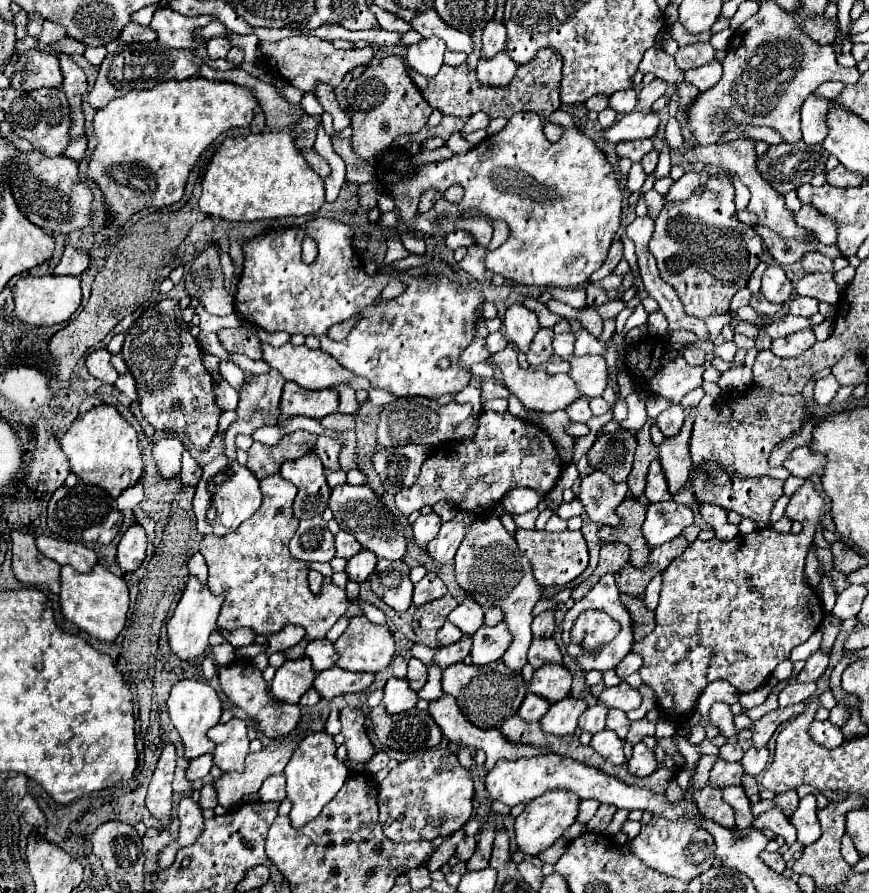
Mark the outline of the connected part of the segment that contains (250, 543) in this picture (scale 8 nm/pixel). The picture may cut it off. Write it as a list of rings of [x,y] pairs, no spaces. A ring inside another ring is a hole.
[[[280,475],[274,477],[266,477],[260,481],[260,489],[264,495],[264,501],[260,505],[260,509],[254,513],[254,517],[250,517],[248,521],[244,521],[234,533],[228,533],[224,537],[218,535],[206,535],[200,541],[200,553],[204,555],[206,563],[208,563],[208,589],[214,595],[222,595],[224,597],[224,605],[220,611],[220,619],[218,619],[218,627],[220,629],[228,629],[228,631],[236,631],[240,627],[248,627],[258,635],[274,635],[280,633],[286,625],[300,625],[306,629],[306,635],[300,643],[296,643],[294,647],[286,649],[284,655],[286,659],[298,659],[302,657],[306,645],[314,639],[322,639],[326,635],[326,631],[346,613],[350,601],[346,597],[346,591],[328,583],[322,585],[320,595],[314,595],[308,589],[308,569],[304,561],[298,561],[290,555],[288,551],[288,543],[290,537],[294,535],[296,527],[298,527],[298,519],[292,515],[292,501],[296,497],[296,487],[290,485],[290,481],[282,481]]]

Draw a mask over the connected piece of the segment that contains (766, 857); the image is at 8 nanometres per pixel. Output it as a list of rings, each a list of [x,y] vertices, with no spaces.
[[[762,851],[760,857],[762,857],[762,861],[764,861],[770,869],[774,869],[776,873],[782,873],[782,871],[786,869],[786,863],[784,863],[784,859],[782,859],[780,853],[768,853],[768,851]]]

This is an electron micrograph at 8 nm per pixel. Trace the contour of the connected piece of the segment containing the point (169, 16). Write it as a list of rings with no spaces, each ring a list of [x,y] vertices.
[[[170,7],[158,9],[152,17],[150,29],[156,31],[156,41],[166,47],[174,49],[196,49],[202,45],[202,41],[194,41],[190,33],[198,25],[206,25],[212,17],[186,17],[182,13],[172,11]]]

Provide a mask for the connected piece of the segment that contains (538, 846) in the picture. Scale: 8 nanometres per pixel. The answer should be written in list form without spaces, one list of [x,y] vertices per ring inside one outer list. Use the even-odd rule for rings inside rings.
[[[552,791],[530,801],[526,809],[514,819],[518,849],[528,855],[538,855],[546,851],[564,833],[564,829],[574,823],[574,817],[578,815],[578,803],[580,799],[570,791]]]

